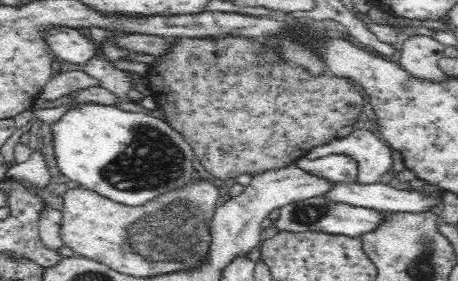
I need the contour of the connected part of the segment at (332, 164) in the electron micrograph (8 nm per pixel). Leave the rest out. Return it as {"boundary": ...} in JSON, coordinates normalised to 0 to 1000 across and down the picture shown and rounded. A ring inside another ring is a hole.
{"boundary":[[[721,544],[703,559],[651,559],[642,591],[662,612],[714,637],[716,644],[779,644],[777,609],[782,591],[769,562],[755,552]]]}

